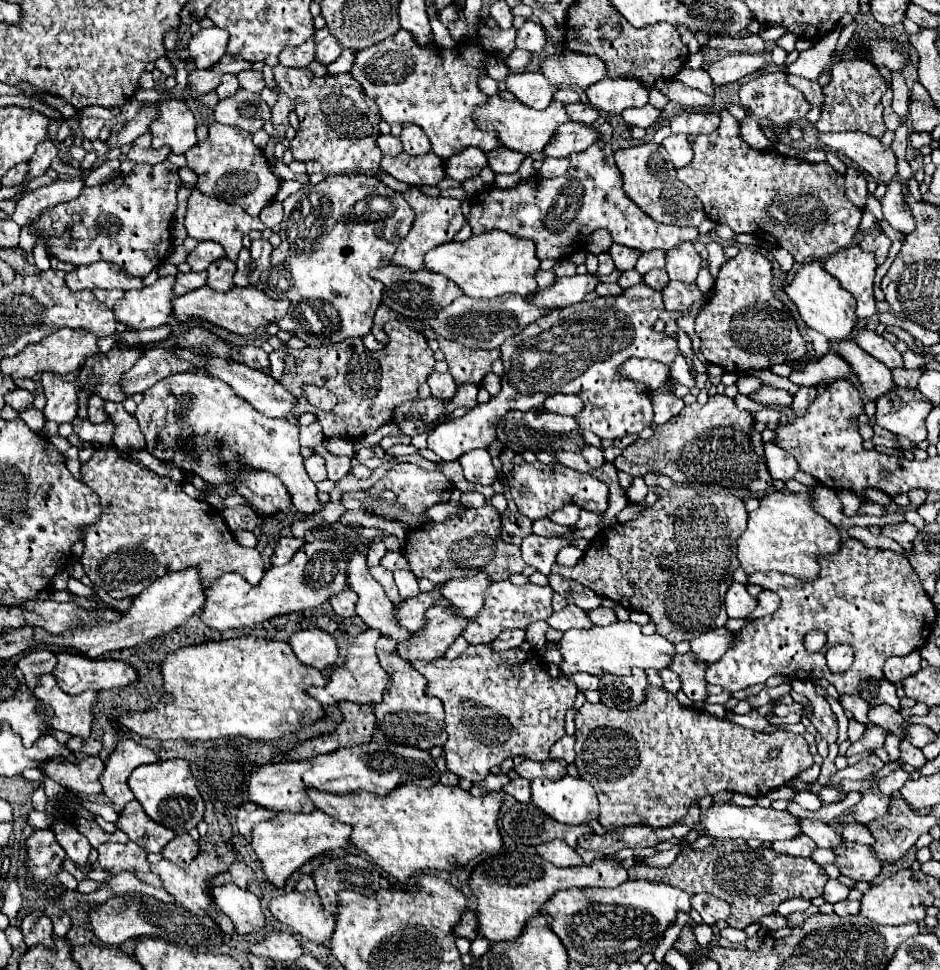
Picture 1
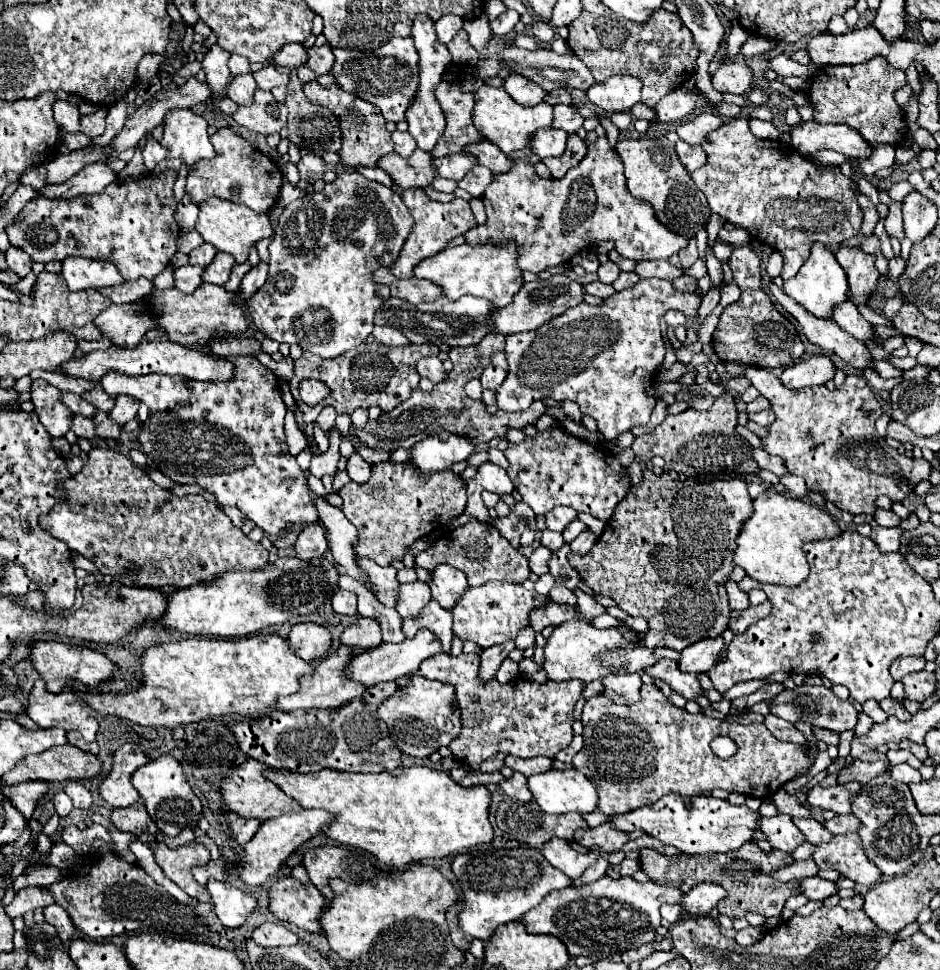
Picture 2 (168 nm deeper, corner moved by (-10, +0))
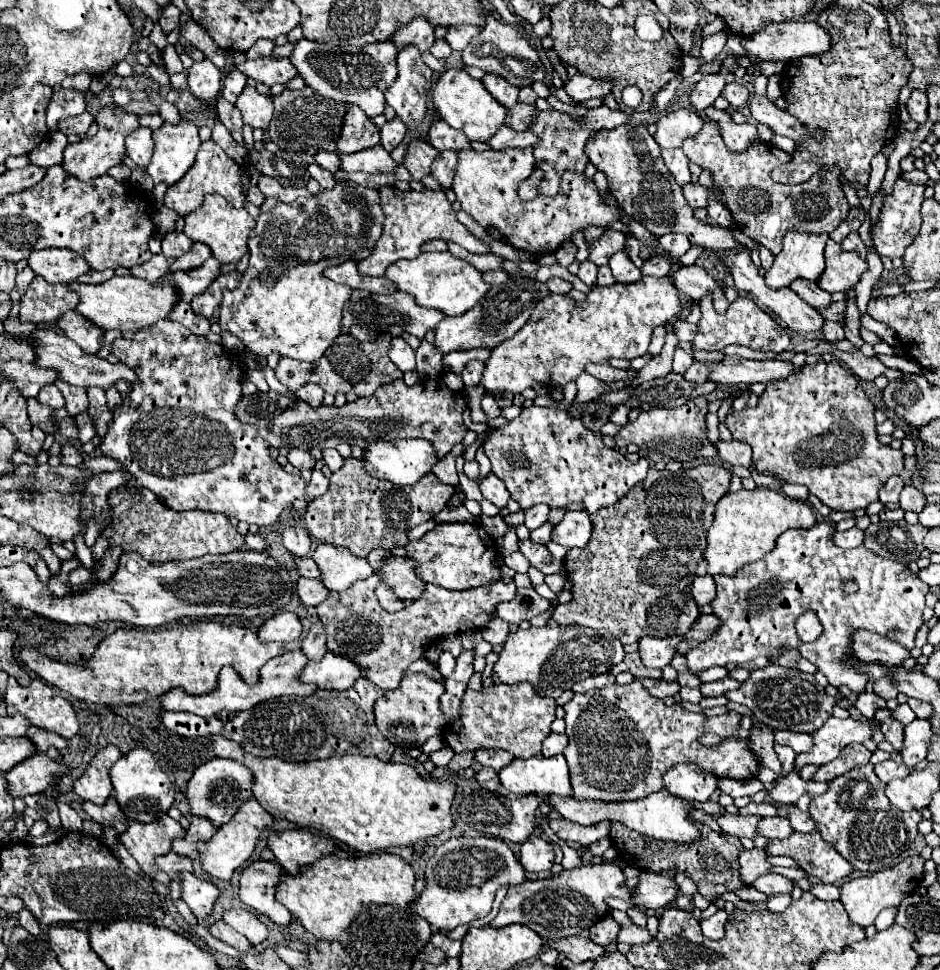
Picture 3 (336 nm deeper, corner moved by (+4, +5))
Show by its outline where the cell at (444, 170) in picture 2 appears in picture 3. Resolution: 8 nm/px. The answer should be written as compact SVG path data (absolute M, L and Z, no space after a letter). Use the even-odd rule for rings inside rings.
M424 139L410 141L402 165L410 171L414 181L422 181L430 173L430 163L436 159L436 155L438 151L432 145L428 145Z

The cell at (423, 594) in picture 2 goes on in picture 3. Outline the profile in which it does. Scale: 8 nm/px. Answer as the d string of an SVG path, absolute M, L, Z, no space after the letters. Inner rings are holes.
M378 585L376 587L376 599L378 599L378 603L380 603L380 607L382 609L386 609L386 611L390 611L390 613L394 613L394 611L400 611L402 607L404 607L404 603L386 587L386 585Z

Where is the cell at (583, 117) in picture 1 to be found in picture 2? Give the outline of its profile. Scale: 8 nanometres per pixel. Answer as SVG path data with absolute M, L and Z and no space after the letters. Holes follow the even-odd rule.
M566 104L554 106L552 128L562 128L566 132L578 132L582 124L584 124L584 116L580 116L574 106L566 106Z

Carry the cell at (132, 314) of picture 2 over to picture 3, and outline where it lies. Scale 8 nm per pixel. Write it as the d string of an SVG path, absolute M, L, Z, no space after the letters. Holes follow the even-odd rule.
M66 311L64 315L60 315L60 319L56 321L56 327L68 339L76 341L82 351L86 351L86 353L98 353L100 351L100 337L104 331L100 331L100 327L92 325L82 315L76 315L76 311Z

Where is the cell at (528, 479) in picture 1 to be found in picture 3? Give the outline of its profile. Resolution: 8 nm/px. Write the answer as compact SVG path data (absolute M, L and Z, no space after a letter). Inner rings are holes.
M538 405L522 407L516 419L494 429L494 433L484 441L484 453L492 463L492 473L504 481L506 489L512 493L512 499L518 501L522 509L530 509L540 503L548 507L566 507L568 503L580 501L592 515L600 507L616 503L636 483L640 483L648 471L648 461L644 457L640 457L638 463L630 463L618 449L610 449L602 443L602 433L586 429L582 421L572 417L568 411Z

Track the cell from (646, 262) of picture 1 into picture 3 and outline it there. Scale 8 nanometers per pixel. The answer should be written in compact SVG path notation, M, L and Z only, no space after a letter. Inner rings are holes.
M618 251L616 255L612 255L610 269L618 283L636 283L642 277L640 269L628 259L628 255L624 251Z

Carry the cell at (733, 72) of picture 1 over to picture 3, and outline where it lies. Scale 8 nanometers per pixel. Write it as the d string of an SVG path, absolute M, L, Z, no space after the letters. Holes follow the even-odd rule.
M722 73L704 75L690 91L690 103L692 103L694 111L704 111L706 107L710 107L716 101L716 97L720 95L724 85L726 85L726 77Z

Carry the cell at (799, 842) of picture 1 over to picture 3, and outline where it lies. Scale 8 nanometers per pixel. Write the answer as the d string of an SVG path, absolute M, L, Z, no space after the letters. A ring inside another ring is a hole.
M720 813L712 815L712 819L720 825L720 829L728 835L734 837L756 837L756 825L760 817L744 817L744 815L730 815L730 813Z

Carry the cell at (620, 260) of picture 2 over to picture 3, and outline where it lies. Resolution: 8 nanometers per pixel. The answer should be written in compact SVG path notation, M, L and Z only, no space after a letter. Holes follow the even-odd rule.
M606 229L598 239L588 241L588 253L590 253L588 255L588 261L596 263L598 267L600 265L608 265L608 259L616 251L622 251L624 249L624 243L626 243L626 235L624 233Z

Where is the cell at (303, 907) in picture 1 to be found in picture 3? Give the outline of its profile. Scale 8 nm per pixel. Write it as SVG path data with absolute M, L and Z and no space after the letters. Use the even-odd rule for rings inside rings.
M256 861L246 867L240 875L240 901L258 913L266 915L278 925L288 925L292 915L290 911L274 899L274 889L278 885L284 869L274 861Z

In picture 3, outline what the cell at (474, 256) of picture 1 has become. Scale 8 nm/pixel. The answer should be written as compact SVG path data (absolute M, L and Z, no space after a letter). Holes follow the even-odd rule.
M450 251L420 253L412 261L396 261L388 267L384 277L390 279L398 291L412 295L422 307L436 309L446 317L456 317L472 309L488 291L488 285L482 281L482 273L476 271L470 263L456 259Z

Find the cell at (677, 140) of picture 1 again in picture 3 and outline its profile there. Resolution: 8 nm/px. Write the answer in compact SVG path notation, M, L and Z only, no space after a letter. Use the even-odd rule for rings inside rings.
M664 149L662 151L662 157L664 157L664 163L668 167L668 171L672 173L672 177L676 179L676 183L682 187L690 181L690 169L688 169L688 157L684 155L682 149Z

